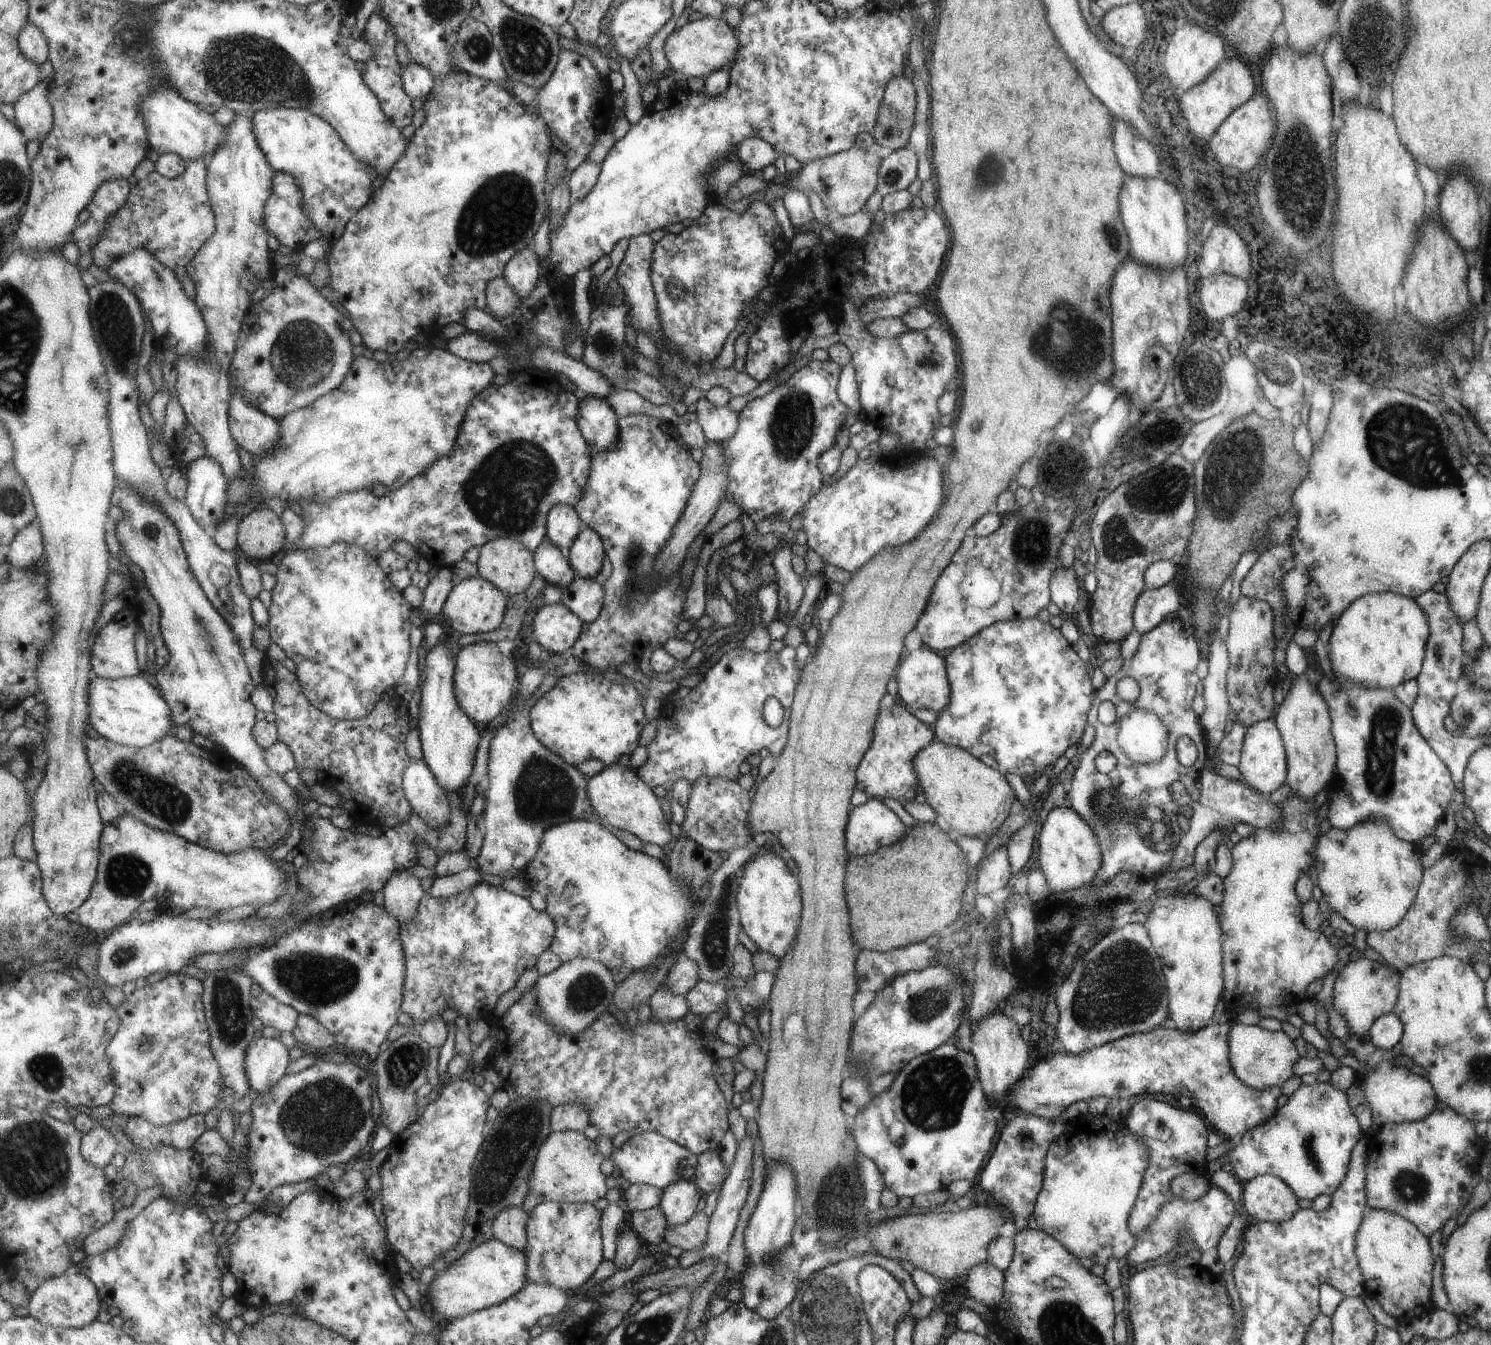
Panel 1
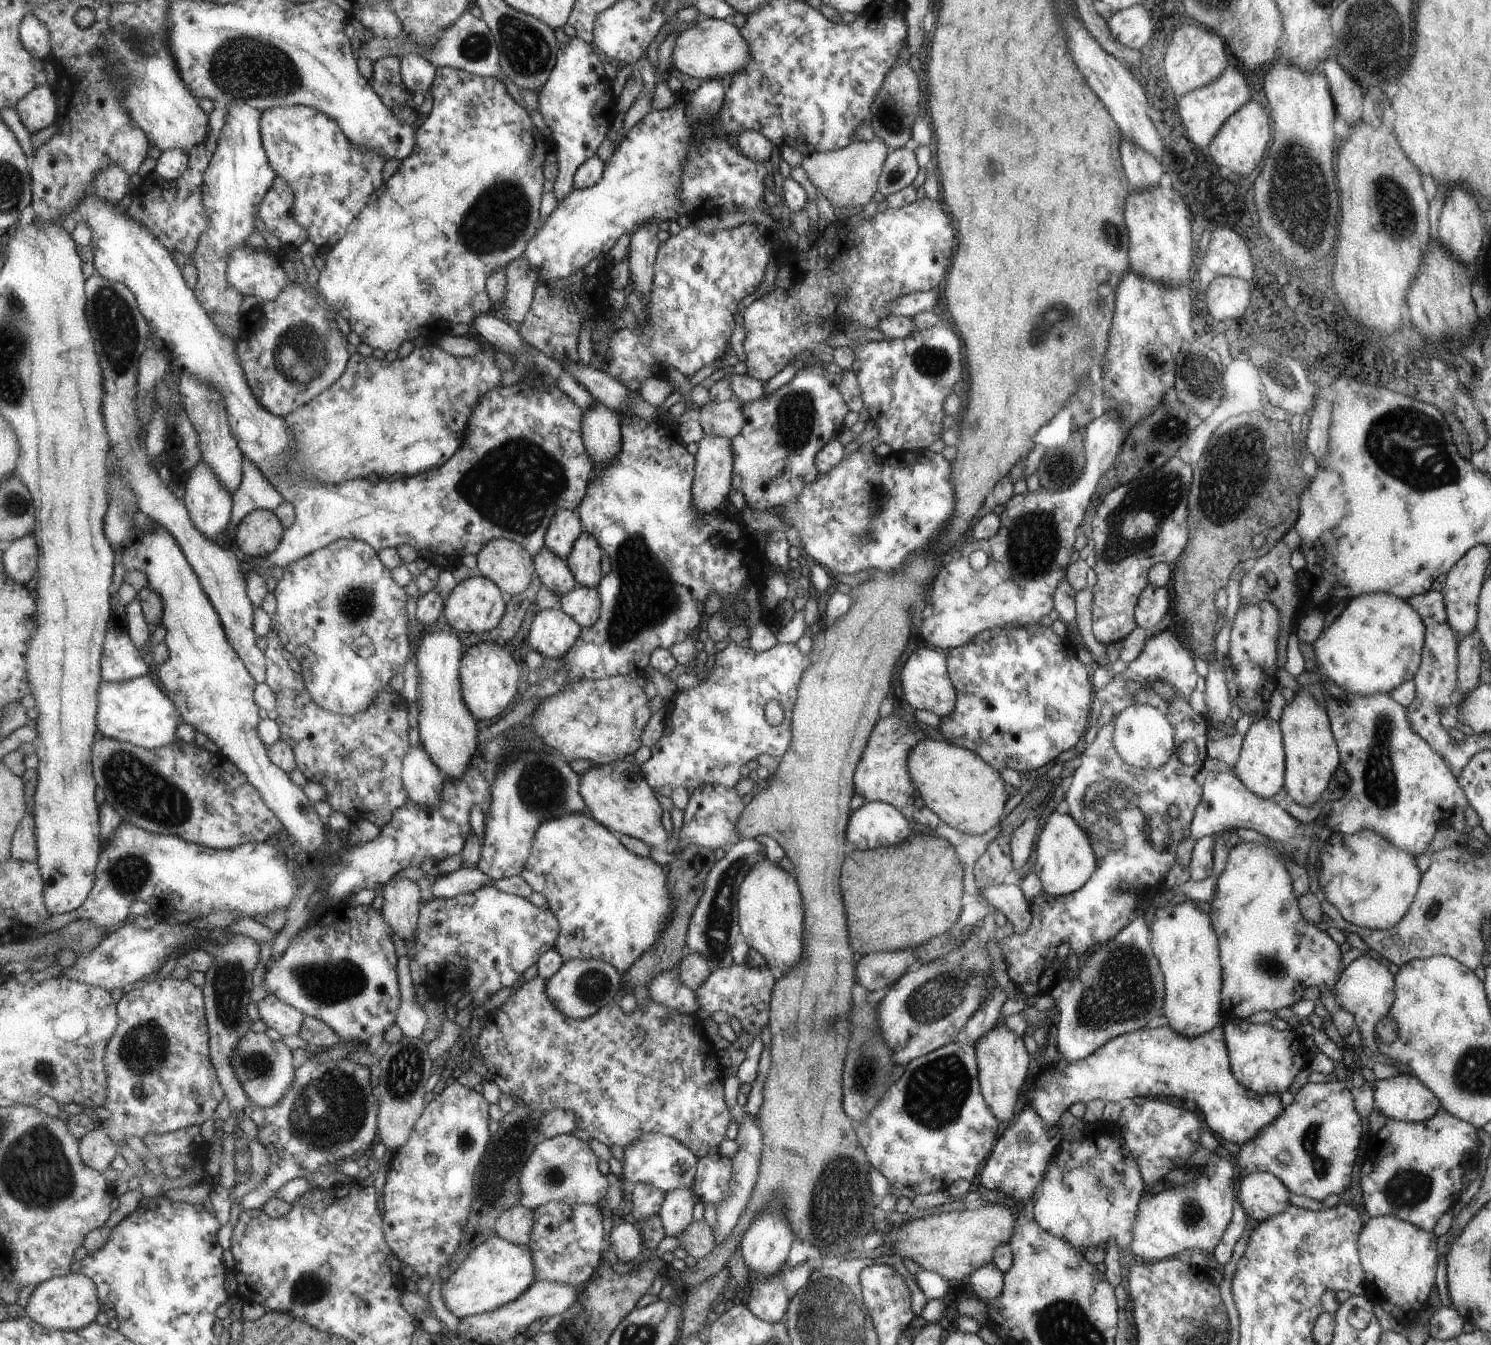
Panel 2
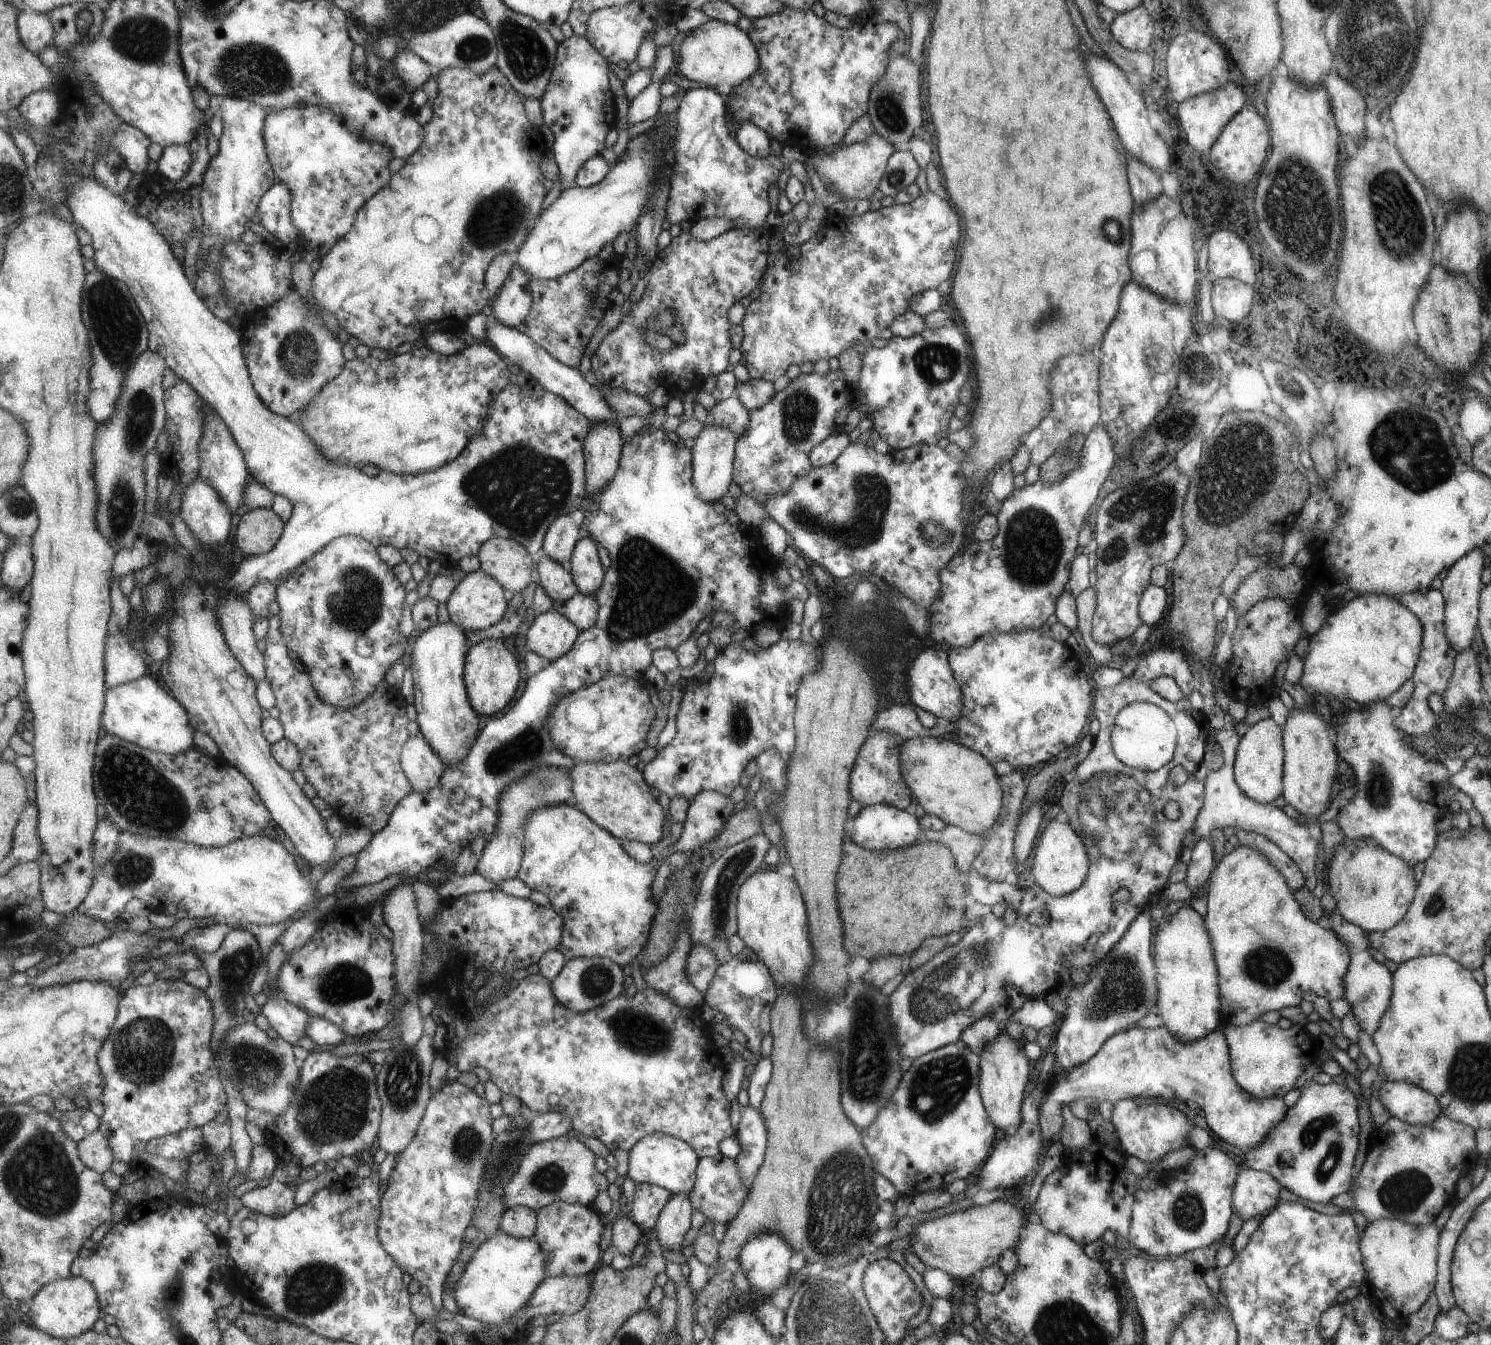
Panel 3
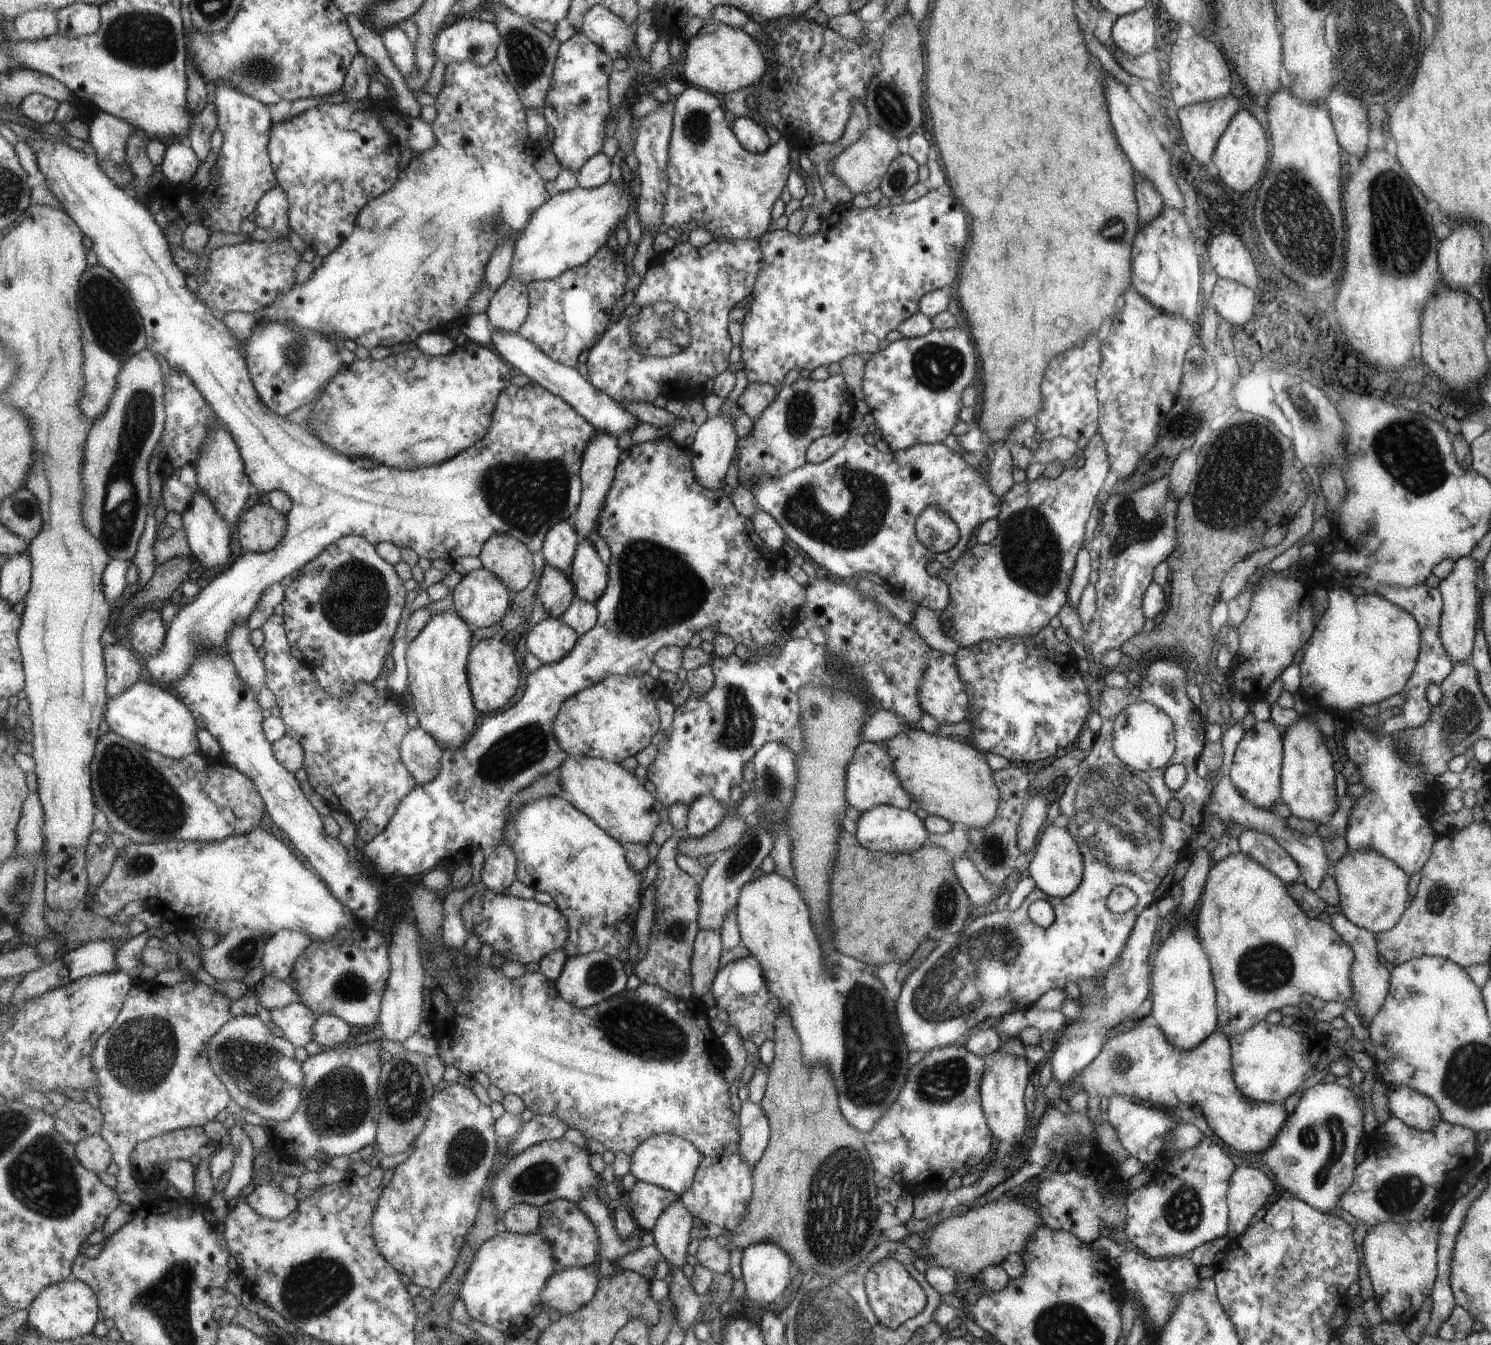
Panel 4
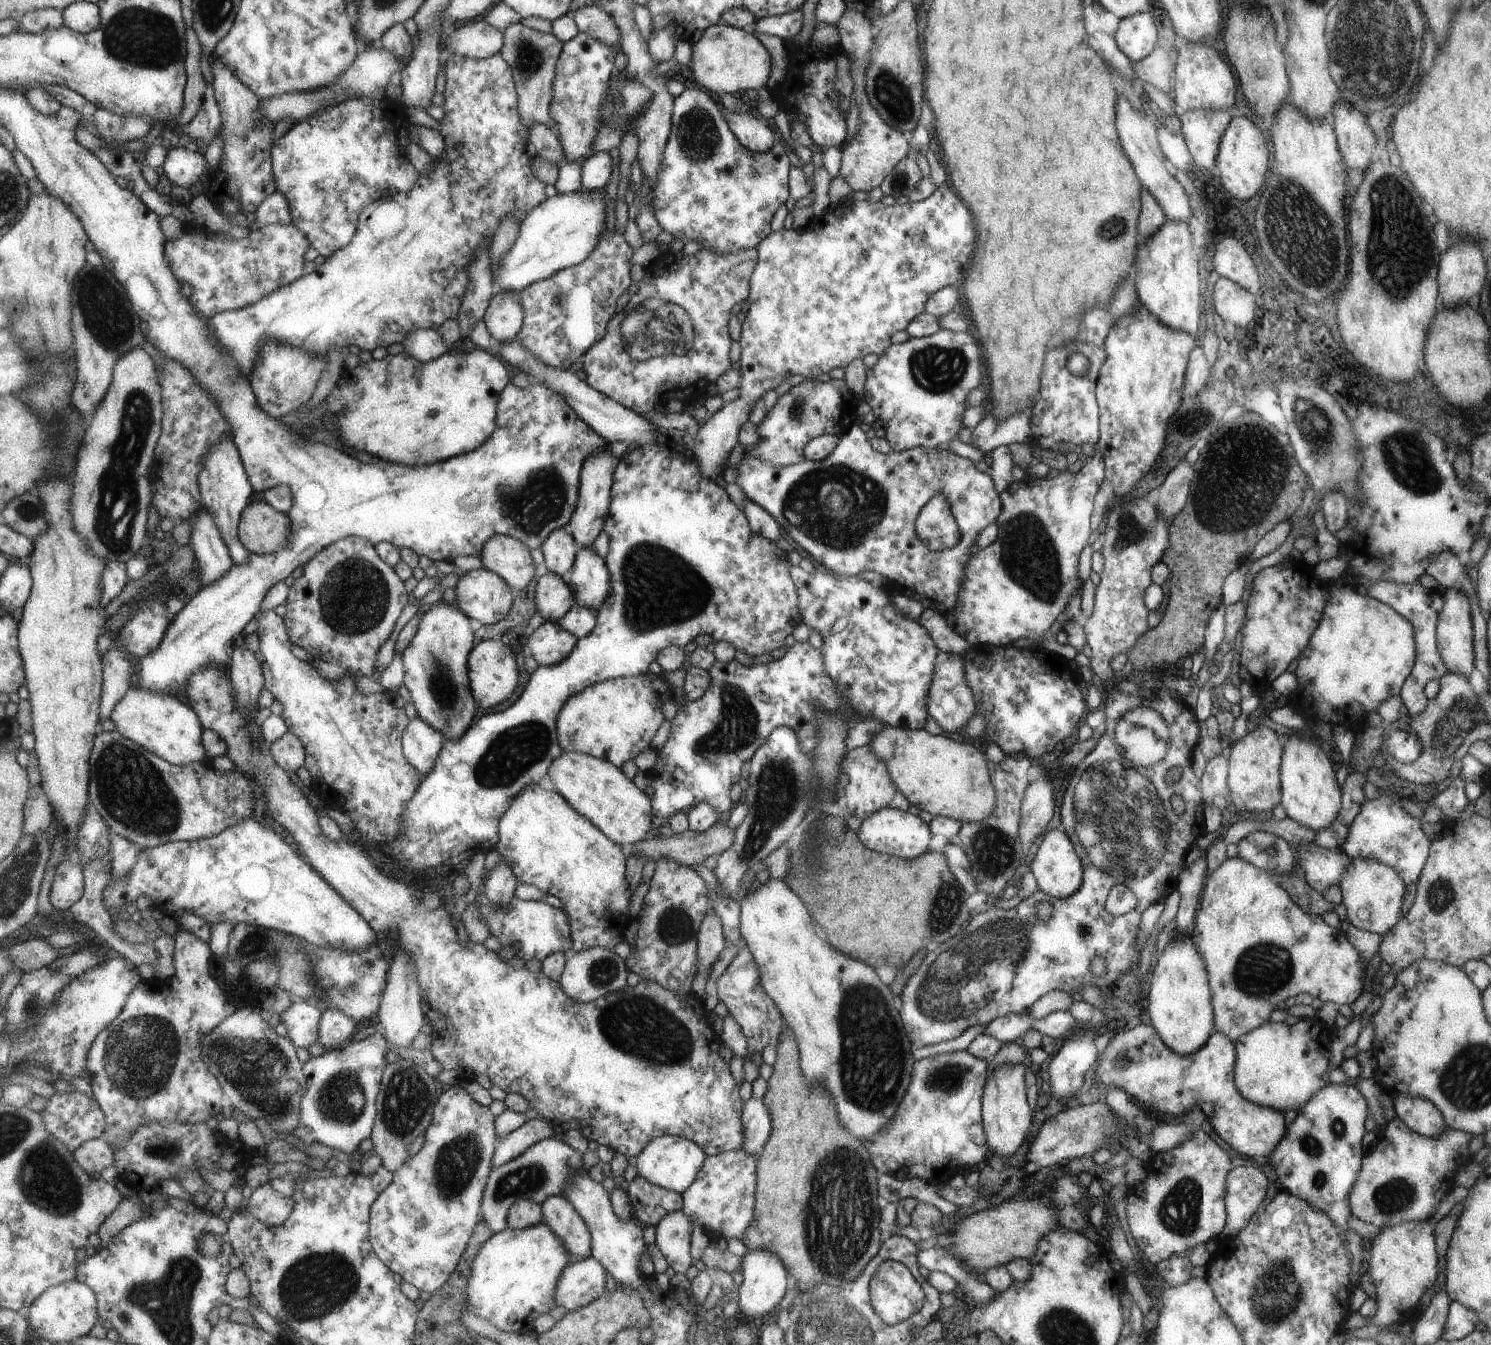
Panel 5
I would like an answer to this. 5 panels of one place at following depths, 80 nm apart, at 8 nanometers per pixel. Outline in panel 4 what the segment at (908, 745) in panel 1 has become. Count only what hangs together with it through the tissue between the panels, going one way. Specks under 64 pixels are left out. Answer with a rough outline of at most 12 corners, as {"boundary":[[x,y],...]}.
{"boundary":[[863,741],[846,766],[845,797],[859,813],[907,809],[883,741]]}

